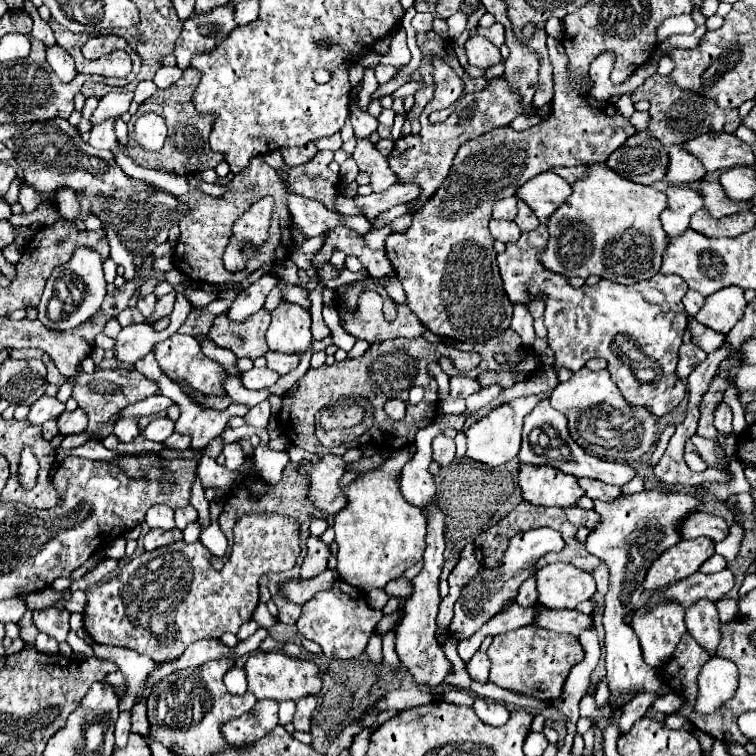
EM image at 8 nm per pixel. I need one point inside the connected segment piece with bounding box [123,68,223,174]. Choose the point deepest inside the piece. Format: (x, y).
(188, 152)

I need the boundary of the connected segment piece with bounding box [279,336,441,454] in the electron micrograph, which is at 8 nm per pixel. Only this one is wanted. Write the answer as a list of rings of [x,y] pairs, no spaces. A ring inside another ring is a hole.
[[[423,336],[393,338],[393,340],[371,344],[371,348],[361,358],[335,362],[333,366],[325,364],[317,370],[307,370],[307,374],[297,384],[293,384],[283,396],[283,408],[279,412],[279,422],[283,426],[283,434],[289,438],[291,444],[301,446],[307,452],[327,454],[327,448],[321,446],[315,436],[315,414],[321,408],[333,406],[347,396],[365,396],[375,406],[375,426],[373,428],[375,428],[375,434],[379,434],[379,444],[391,440],[395,432],[397,432],[397,448],[413,444],[417,430],[431,424],[437,414],[437,404],[435,404],[435,402],[439,402],[437,382],[425,372],[425,368],[427,368],[429,360],[439,360],[439,358],[441,358],[441,342],[431,344]],[[413,386],[423,386],[425,396],[417,406],[409,406],[407,416],[401,422],[397,422],[397,428],[395,428],[395,420],[391,420],[385,414],[383,404],[391,398],[399,398],[403,402],[407,402],[407,394]]]

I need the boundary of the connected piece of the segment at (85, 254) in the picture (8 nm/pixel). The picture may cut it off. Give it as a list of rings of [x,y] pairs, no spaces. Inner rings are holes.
[[[77,248],[75,254],[73,254],[73,258],[71,258],[71,262],[67,262],[67,266],[63,264],[63,266],[55,268],[53,274],[51,274],[51,278],[47,280],[43,298],[41,298],[39,306],[37,306],[37,310],[39,310],[37,320],[39,320],[43,326],[47,326],[49,330],[71,330],[71,328],[77,328],[79,324],[83,324],[85,320],[89,320],[89,318],[101,308],[101,302],[103,302],[103,298],[105,298],[105,294],[107,294],[107,292],[105,292],[105,284],[107,284],[107,282],[105,282],[105,276],[103,276],[103,268],[101,268],[101,266],[103,266],[103,260],[101,260],[101,256],[99,256],[95,250]],[[65,270],[67,270],[67,278],[65,278]],[[61,278],[63,278],[65,282],[73,282],[81,296],[79,296],[79,304],[75,304],[73,310],[61,312],[59,318],[51,318],[51,316],[49,316],[49,306],[61,306],[61,294],[59,294]]]

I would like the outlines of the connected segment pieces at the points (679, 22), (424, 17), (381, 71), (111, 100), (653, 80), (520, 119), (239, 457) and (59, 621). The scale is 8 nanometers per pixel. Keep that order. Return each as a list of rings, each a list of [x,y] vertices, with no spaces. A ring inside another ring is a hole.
[[[679,14],[679,16],[671,16],[663,22],[663,26],[659,26],[657,30],[657,36],[659,36],[659,42],[663,42],[667,36],[673,36],[673,34],[689,34],[695,30],[695,22],[691,18],[691,14]]]
[[[425,12],[425,14],[415,14],[415,18],[413,18],[411,24],[417,30],[417,34],[427,34],[427,32],[431,32],[433,20],[435,20],[435,14]]]
[[[377,64],[377,66],[375,66],[375,76],[377,76],[377,82],[379,82],[379,84],[385,84],[385,82],[391,80],[395,74],[397,74],[397,68],[393,68],[393,66],[383,66],[383,64]]]
[[[109,92],[99,100],[99,106],[91,118],[91,122],[101,122],[105,118],[123,116],[129,110],[129,104],[133,100],[133,92]]]
[[[653,74],[647,78],[647,82],[643,86],[639,86],[633,92],[633,102],[639,100],[649,100],[649,132],[661,140],[665,146],[675,146],[675,144],[685,144],[687,140],[693,140],[699,134],[705,134],[709,130],[713,132],[735,132],[737,126],[741,124],[739,118],[739,110],[731,108],[731,110],[721,110],[711,98],[707,96],[699,96],[695,92],[687,92],[683,88],[679,88],[669,76],[661,76],[661,74]]]
[[[519,115],[515,120],[513,120],[509,125],[515,130],[525,130],[531,126],[535,126],[541,122],[542,118],[540,116],[534,116],[533,118],[526,117],[524,115]]]
[[[235,442],[225,444],[225,446],[223,446],[223,454],[225,454],[225,458],[227,458],[225,466],[227,466],[229,470],[237,470],[237,468],[245,462],[245,454],[243,454],[241,446],[235,444]]]
[[[43,608],[43,610],[35,610],[33,612],[33,622],[39,628],[39,632],[45,632],[51,638],[57,638],[59,642],[63,642],[67,638],[69,632],[69,612],[63,608]]]

